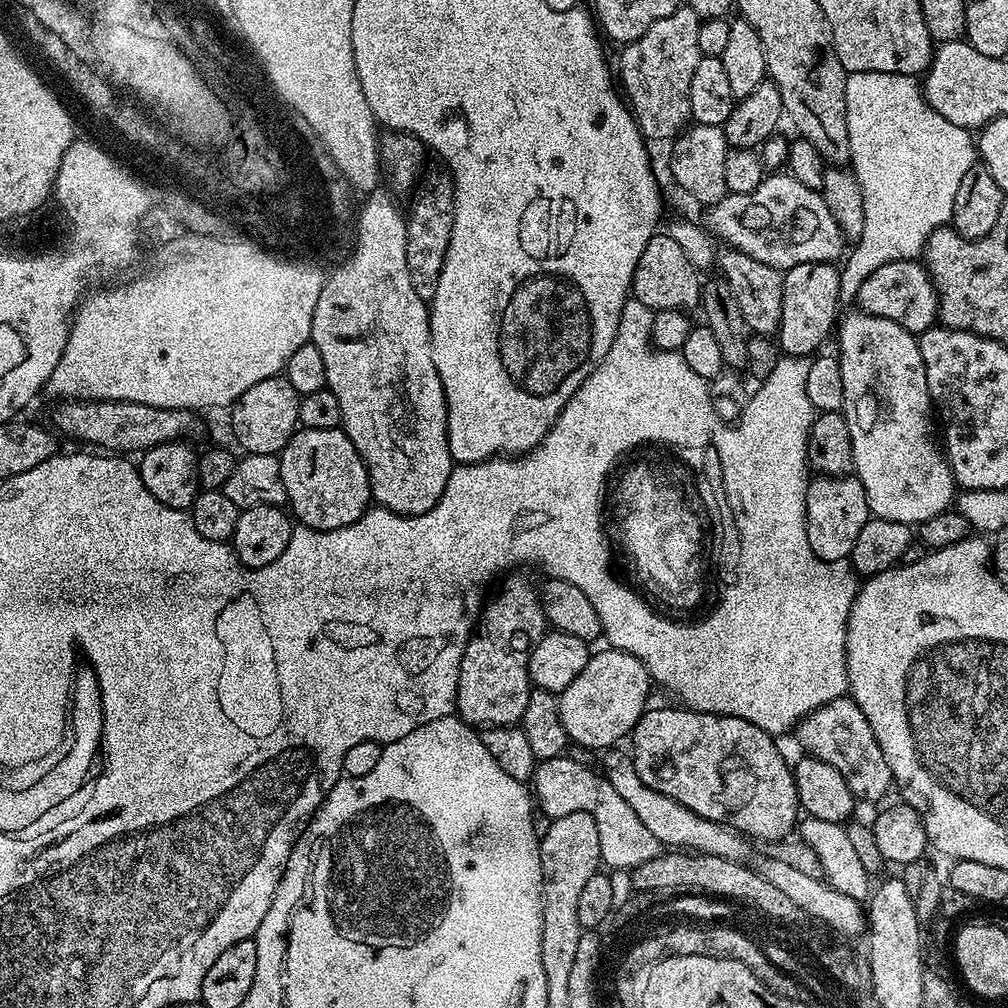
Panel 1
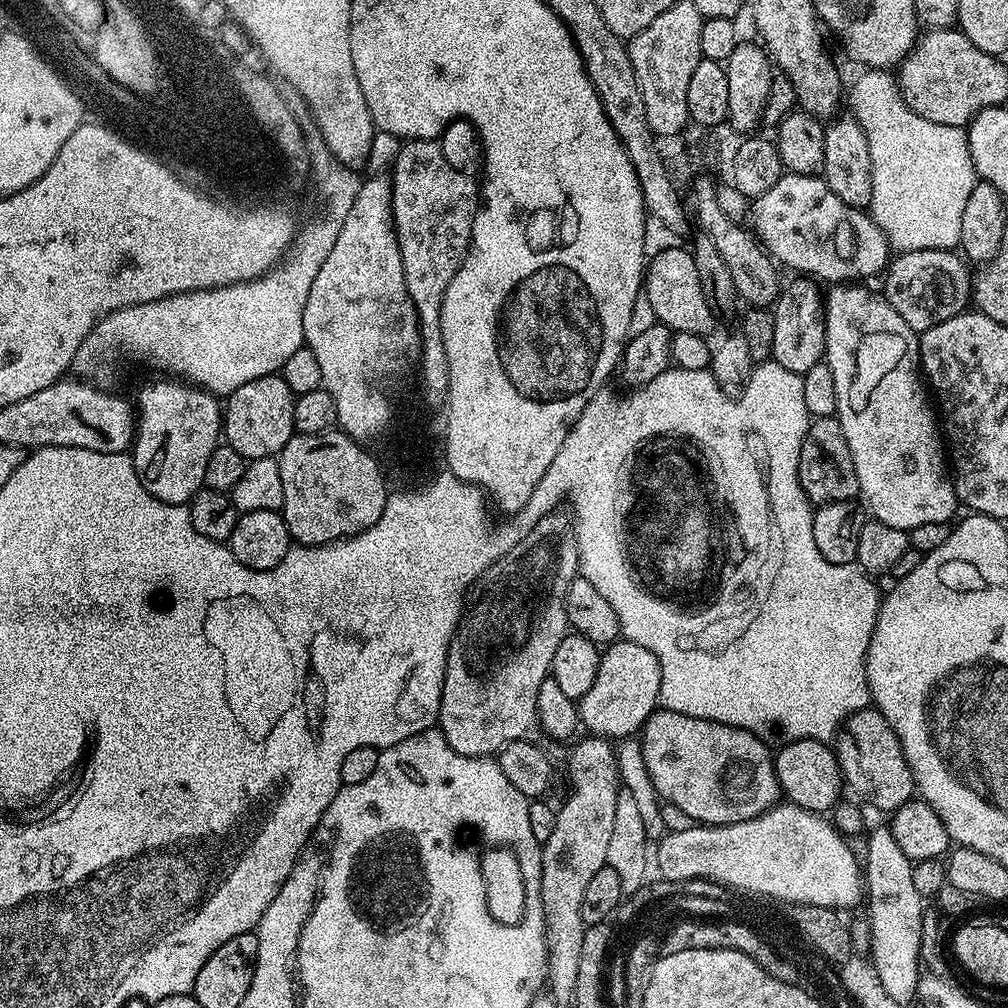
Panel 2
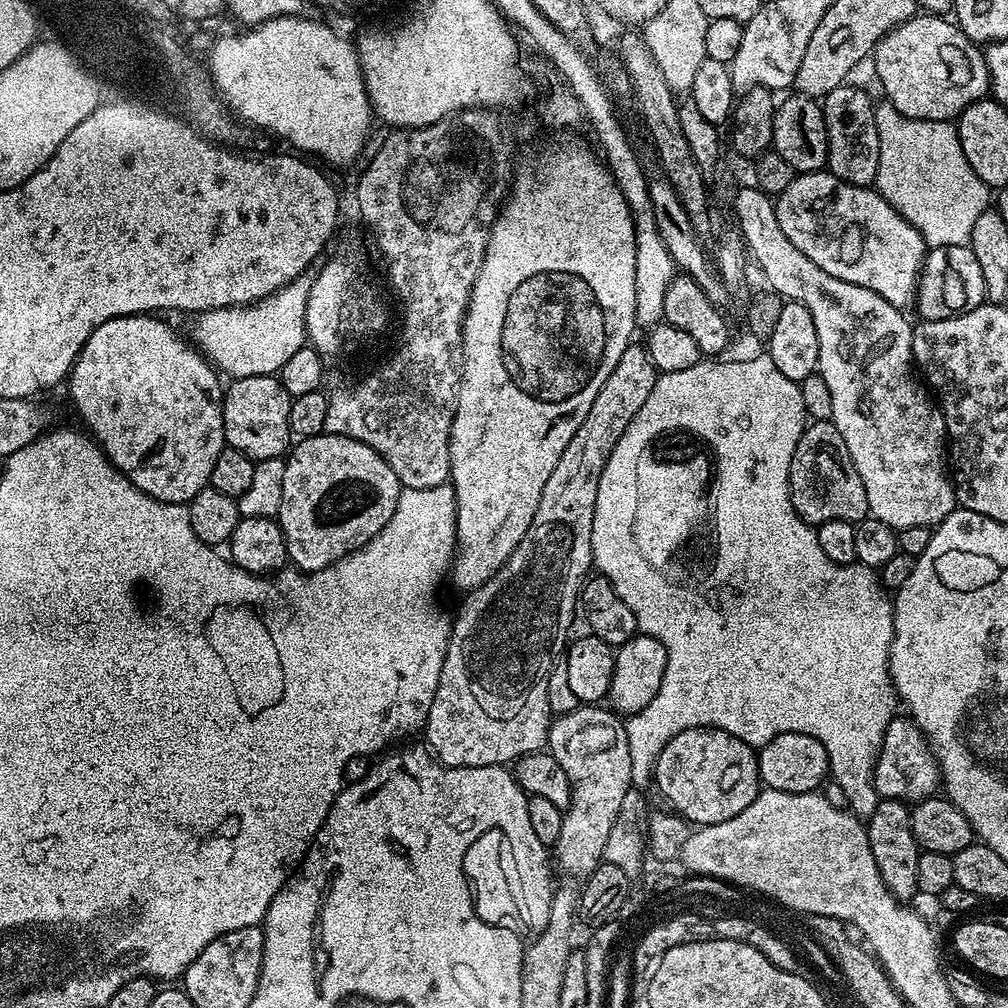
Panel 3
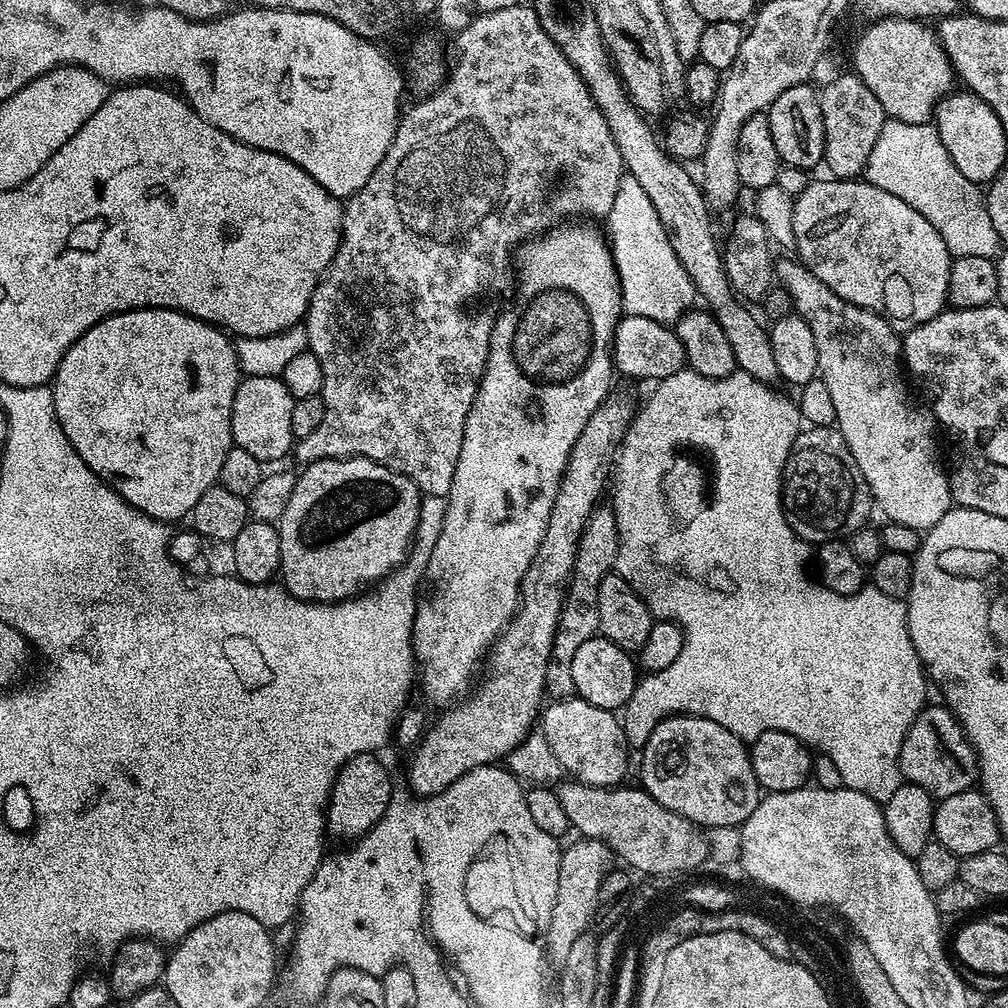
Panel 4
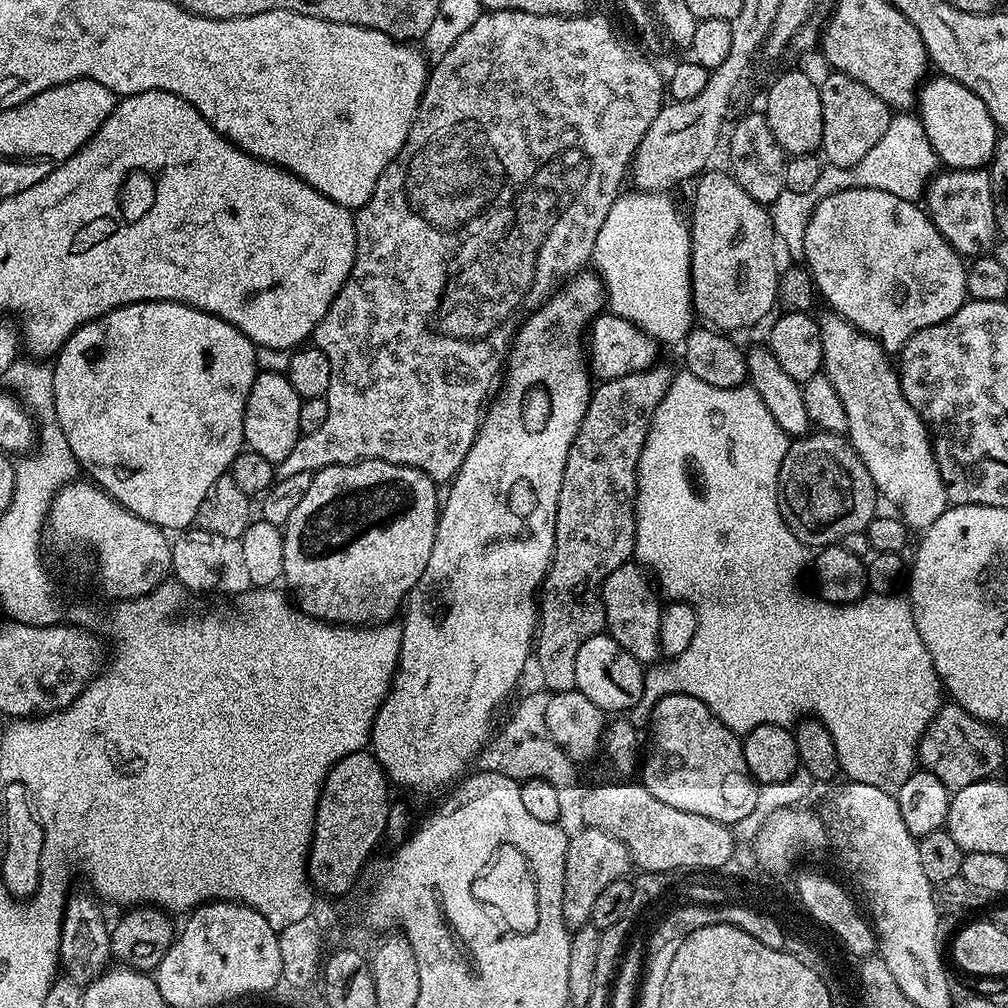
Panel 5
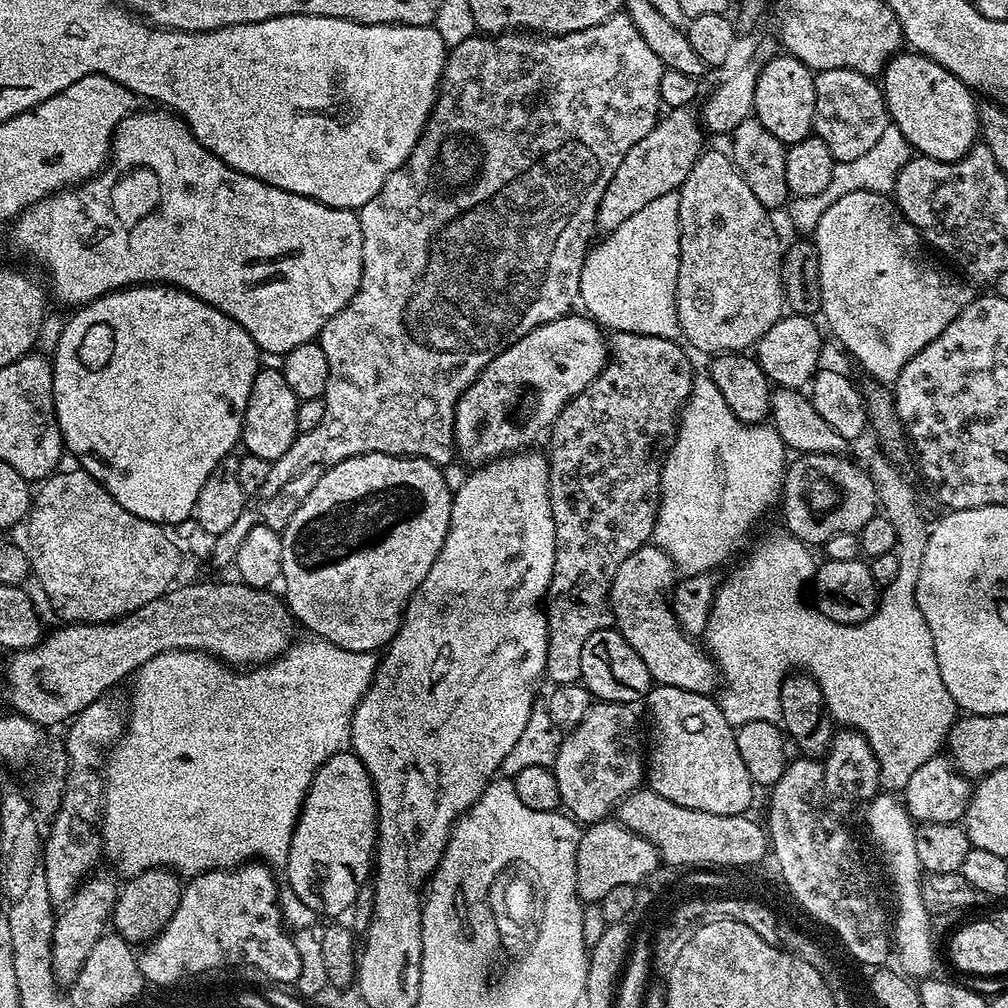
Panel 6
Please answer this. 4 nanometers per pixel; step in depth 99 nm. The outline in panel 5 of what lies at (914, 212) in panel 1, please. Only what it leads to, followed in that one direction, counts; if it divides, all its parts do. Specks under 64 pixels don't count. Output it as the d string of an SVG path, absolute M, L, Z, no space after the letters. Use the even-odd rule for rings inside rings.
M912 114L893 115L886 134L878 138L878 143L870 149L870 154L862 158L853 168L835 169L836 178L832 184L833 191L841 192L847 188L869 188L894 194L894 198L919 201L923 197L928 181L938 171L938 157L926 138L926 130L919 119Z

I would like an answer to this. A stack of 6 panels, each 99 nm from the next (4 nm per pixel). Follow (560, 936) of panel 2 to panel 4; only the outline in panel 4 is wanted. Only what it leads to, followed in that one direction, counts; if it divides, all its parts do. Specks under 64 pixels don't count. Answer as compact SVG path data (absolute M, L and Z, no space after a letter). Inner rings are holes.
M579 698L571 700L552 700L543 709L542 719L539 721L539 731L544 733L546 741L554 750L563 771L569 777L575 778L581 784L591 784L593 788L615 788L625 783L624 775L628 772L628 751L630 745L624 736L624 726L621 717L615 711L599 708L590 702Z

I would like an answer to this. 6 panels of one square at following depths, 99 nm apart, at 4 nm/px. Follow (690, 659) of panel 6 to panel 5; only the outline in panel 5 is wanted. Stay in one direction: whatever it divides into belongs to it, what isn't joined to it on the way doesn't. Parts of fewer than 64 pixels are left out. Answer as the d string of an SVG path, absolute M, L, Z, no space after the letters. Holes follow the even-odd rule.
M629 562L618 566L618 570L614 570L614 574L610 574L610 578L604 580L604 586L601 588L602 602L604 603L604 627L607 635L614 638L614 642L618 642L618 646L622 646L622 650L626 650L626 654L630 654L641 665L652 666L657 663L656 656L661 655L660 651L660 609L661 601L656 601L658 592L655 587L648 585L649 577L635 563Z

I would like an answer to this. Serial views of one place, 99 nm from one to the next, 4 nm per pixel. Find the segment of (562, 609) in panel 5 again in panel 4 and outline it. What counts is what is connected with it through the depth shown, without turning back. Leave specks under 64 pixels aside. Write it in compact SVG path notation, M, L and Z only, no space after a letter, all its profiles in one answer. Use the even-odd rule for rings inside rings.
M608 506L596 507L580 535L572 578L564 594L564 609L561 610L556 622L556 633L546 662L544 690L552 700L571 700L576 696L574 674L570 674L574 666L574 653L578 651L578 646L582 646L582 642L599 633L596 588L602 582L602 578L613 571L619 549L620 535L616 525L616 513Z

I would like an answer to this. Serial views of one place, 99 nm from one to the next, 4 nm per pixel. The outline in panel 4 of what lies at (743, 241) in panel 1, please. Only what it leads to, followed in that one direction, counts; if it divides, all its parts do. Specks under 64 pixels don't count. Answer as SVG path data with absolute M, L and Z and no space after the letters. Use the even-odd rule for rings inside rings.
M863 178L827 179L813 179L792 201L795 255L800 263L822 278L822 282L826 282L826 286L830 286L830 290L847 304L857 304L880 313L900 334L945 311L950 300L948 283L952 277L953 257L938 230L934 230L934 226L914 210L914 206L906 206L902 198L886 194L886 190Z

